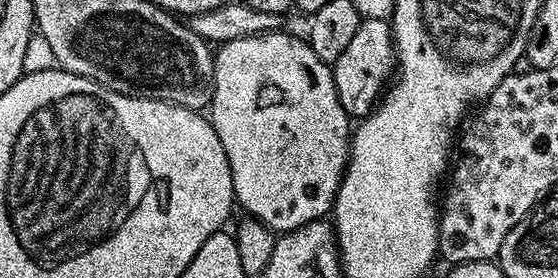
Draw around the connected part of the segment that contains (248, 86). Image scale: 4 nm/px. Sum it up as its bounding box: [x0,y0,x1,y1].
[208,33,352,232]

